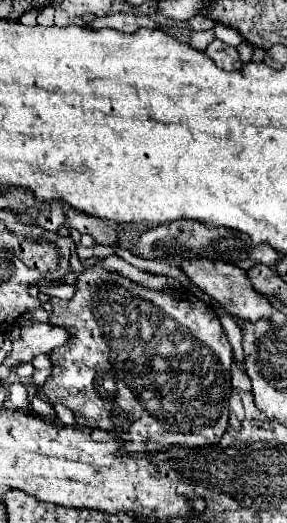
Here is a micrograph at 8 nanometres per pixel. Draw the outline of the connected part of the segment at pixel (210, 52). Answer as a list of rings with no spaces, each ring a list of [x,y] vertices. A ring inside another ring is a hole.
[[[219,39],[211,41],[203,53],[205,53],[209,59],[213,59],[217,67],[221,67],[221,69],[225,69],[225,71],[241,69],[241,61],[239,61],[237,49],[225,45],[225,43],[219,41]]]

